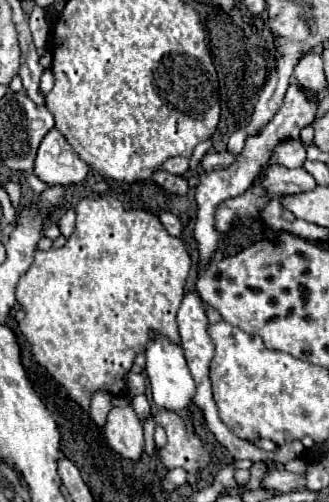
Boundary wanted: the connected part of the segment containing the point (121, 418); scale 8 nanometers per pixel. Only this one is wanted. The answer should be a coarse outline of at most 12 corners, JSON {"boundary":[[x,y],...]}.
{"boundary":[[111,394],[107,444],[125,458],[143,452],[143,426],[123,396]]}

